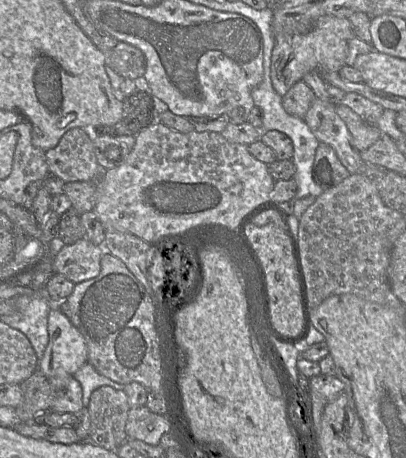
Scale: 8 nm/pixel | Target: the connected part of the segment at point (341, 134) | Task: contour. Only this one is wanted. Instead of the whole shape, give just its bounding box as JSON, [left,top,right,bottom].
[304,98,364,174]

